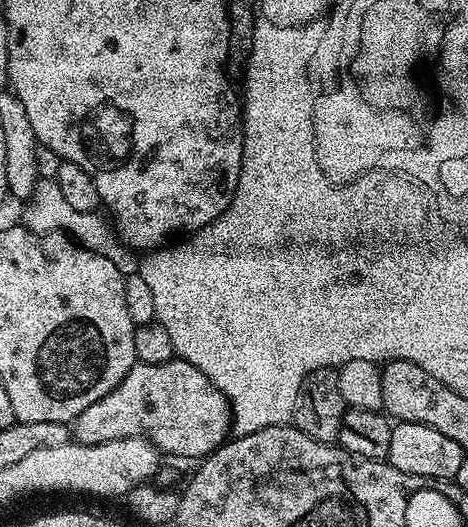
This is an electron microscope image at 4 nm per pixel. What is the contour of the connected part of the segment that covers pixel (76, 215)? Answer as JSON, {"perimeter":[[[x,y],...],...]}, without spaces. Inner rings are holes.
{"perimeter":[[[38,180],[27,204],[29,206],[22,211],[21,218],[19,218],[20,224],[24,228],[40,234],[60,231],[66,235],[71,235],[73,240],[80,243],[87,251],[91,251],[95,255],[103,255],[108,261],[115,263],[115,267],[119,267],[121,273],[128,275],[138,272],[138,254],[121,240],[115,232],[114,226],[108,220],[105,222],[101,218],[102,214],[100,212],[84,213],[83,211],[75,211],[75,207],[70,207],[67,198],[59,191],[57,180]]]}

